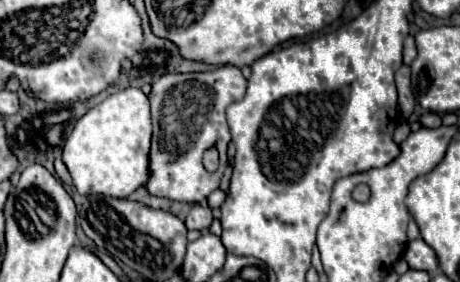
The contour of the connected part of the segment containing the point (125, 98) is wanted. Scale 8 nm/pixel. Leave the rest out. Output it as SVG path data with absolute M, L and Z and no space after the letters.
M129 87L109 95L77 121L73 133L65 141L61 159L67 165L79 195L109 195L125 199L147 181L149 145L149 99L141 89Z

